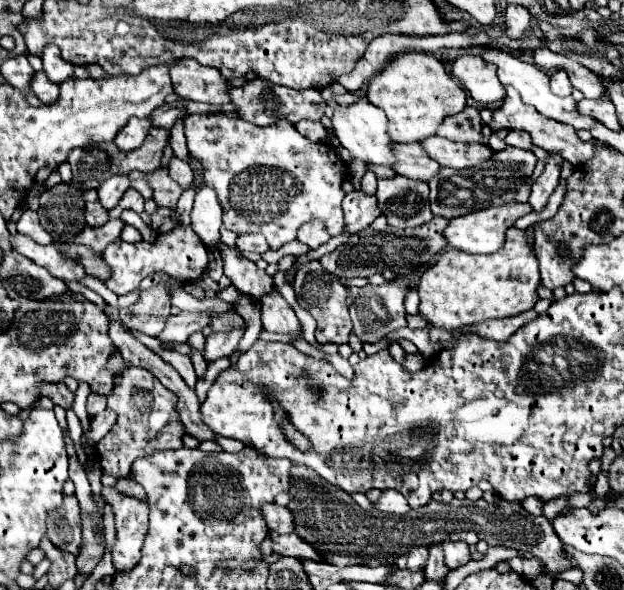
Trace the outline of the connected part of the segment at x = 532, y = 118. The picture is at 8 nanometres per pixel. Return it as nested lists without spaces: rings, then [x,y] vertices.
[[[507,87],[507,103],[503,103],[499,109],[493,111],[493,117],[491,117],[491,123],[489,127],[493,131],[497,129],[517,129],[517,131],[527,131],[531,135],[531,141],[545,149],[545,151],[559,151],[571,165],[579,165],[579,163],[585,163],[587,159],[591,159],[593,151],[595,151],[595,141],[589,141],[589,143],[583,143],[577,135],[575,135],[575,129],[573,127],[567,127],[563,123],[555,123],[543,115],[539,115],[535,111],[535,107],[527,107],[519,95],[515,95],[515,89]]]

